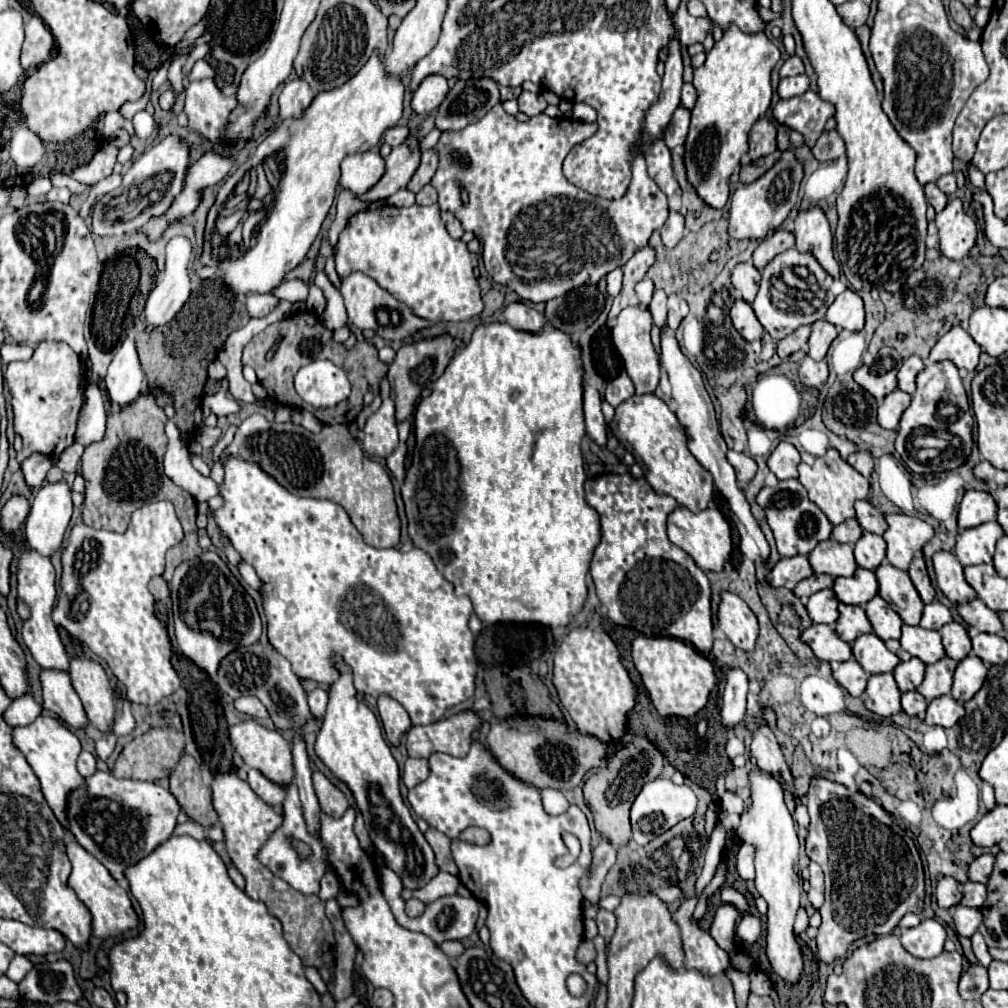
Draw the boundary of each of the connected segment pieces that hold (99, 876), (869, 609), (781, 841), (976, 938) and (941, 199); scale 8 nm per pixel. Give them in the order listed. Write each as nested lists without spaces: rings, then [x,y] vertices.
[[[67,837],[65,843],[67,843],[69,861],[73,865],[73,871],[71,871],[71,877],[69,877],[69,887],[89,907],[89,911],[93,915],[93,923],[91,923],[93,935],[101,937],[101,939],[107,939],[107,937],[121,935],[129,929],[135,929],[139,925],[139,917],[137,917],[137,913],[131,905],[129,893],[117,881],[113,881],[113,877],[109,877],[109,871],[105,869],[105,865],[101,861],[97,861],[91,853],[87,853],[77,841]]]
[[[875,595],[867,605],[865,605],[865,613],[873,625],[873,631],[879,639],[889,641],[889,639],[899,639],[901,637],[901,627],[903,621],[899,617],[899,613],[879,595]]]
[[[757,771],[751,773],[751,811],[741,817],[741,825],[737,829],[741,841],[755,845],[755,885],[759,895],[767,901],[767,931],[765,931],[765,951],[773,971],[785,983],[797,983],[803,973],[803,955],[797,943],[797,935],[793,929],[795,915],[799,909],[801,895],[801,877],[797,869],[797,853],[799,841],[793,827],[793,817],[783,801],[783,785],[773,775],[761,775]]]
[[[976,932],[971,937],[971,943],[973,946],[973,952],[980,964],[982,964],[984,967],[988,968],[990,965],[992,958],[988,953],[988,948],[985,943],[985,940],[983,939],[983,936]]]
[[[927,183],[925,185],[925,195],[927,195],[927,201],[933,205],[935,213],[941,213],[947,205],[947,195],[941,193],[941,189],[937,189],[935,183]]]

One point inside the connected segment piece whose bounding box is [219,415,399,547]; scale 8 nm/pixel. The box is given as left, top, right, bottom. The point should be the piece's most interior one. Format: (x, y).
(330, 465)

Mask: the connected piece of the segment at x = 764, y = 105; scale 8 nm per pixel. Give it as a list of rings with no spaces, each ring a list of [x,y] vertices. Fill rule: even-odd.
[[[731,25],[723,39],[707,53],[707,61],[695,69],[693,85],[697,89],[697,103],[691,111],[691,129],[685,141],[685,171],[687,181],[697,191],[699,199],[723,209],[729,199],[729,177],[739,169],[741,157],[747,153],[747,137],[753,123],[769,109],[771,103],[771,69],[781,53],[765,33],[747,35]]]

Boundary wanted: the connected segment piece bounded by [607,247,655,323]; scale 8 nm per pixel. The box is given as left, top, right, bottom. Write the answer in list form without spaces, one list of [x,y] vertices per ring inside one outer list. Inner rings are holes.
[[[649,247],[637,251],[625,265],[623,265],[623,289],[621,293],[613,299],[611,311],[607,315],[607,323],[611,323],[611,319],[615,319],[619,315],[621,309],[625,309],[629,305],[629,299],[635,295],[635,285],[645,277],[647,269],[653,265],[653,251]]]

